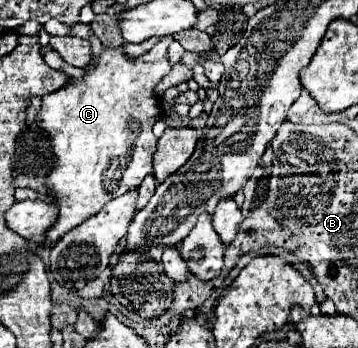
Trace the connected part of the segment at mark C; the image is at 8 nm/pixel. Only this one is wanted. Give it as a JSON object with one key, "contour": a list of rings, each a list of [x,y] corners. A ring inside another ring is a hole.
{"contour":[[[163,36],[147,54],[133,58],[127,56],[123,46],[103,46],[99,56],[93,56],[91,62],[85,66],[83,78],[71,78],[63,88],[47,94],[43,98],[41,112],[37,116],[37,124],[49,132],[51,148],[57,156],[55,168],[47,176],[49,194],[59,204],[59,218],[49,228],[45,244],[55,244],[63,234],[71,228],[79,226],[93,214],[97,214],[105,202],[125,194],[133,186],[139,186],[143,178],[153,170],[153,154],[157,148],[157,138],[153,136],[151,128],[161,118],[161,108],[157,96],[153,94],[155,84],[171,70],[167,58],[167,46],[171,44],[173,36]]]}

